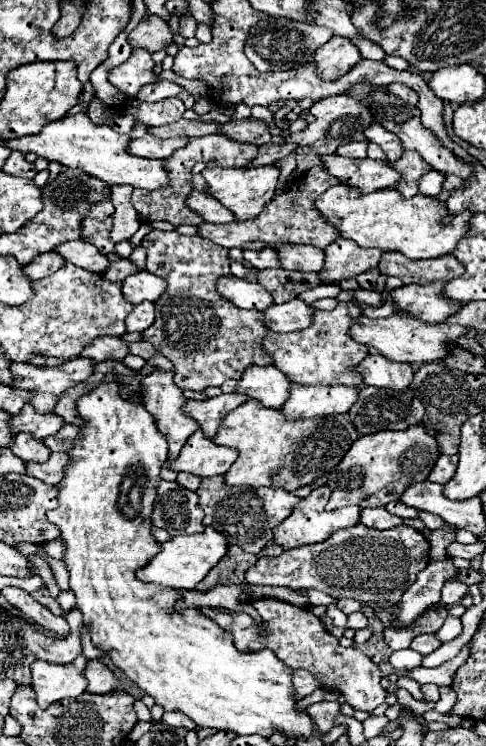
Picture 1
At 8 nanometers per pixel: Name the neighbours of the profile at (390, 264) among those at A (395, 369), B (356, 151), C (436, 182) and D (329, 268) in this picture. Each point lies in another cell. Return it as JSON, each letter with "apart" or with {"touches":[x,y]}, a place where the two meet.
{"A":"apart","B":"apart","C":"apart","D":{"touches":[379,260]}}

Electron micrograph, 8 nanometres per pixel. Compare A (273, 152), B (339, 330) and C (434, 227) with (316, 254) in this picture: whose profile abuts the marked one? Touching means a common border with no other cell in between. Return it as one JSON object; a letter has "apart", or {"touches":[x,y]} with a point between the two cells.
{"A":"apart","B":"apart","C":"apart"}

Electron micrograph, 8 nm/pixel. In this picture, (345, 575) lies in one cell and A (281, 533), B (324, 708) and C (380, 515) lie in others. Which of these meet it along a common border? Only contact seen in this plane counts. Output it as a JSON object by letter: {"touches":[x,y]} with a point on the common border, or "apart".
{"A":{"touches":[324,539]},"B":"apart","C":{"touches":[379,529]}}

